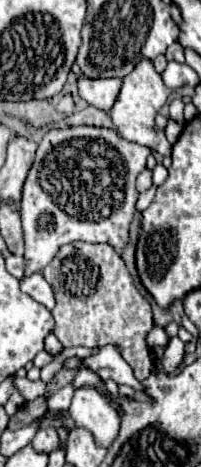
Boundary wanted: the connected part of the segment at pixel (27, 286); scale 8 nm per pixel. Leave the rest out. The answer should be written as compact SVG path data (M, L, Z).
M43 274L25 276L25 278L21 280L21 290L23 290L25 294L29 294L35 302L43 304L47 310L53 310L53 306L55 306L53 290L51 290L51 286L47 284L47 280L43 278Z

